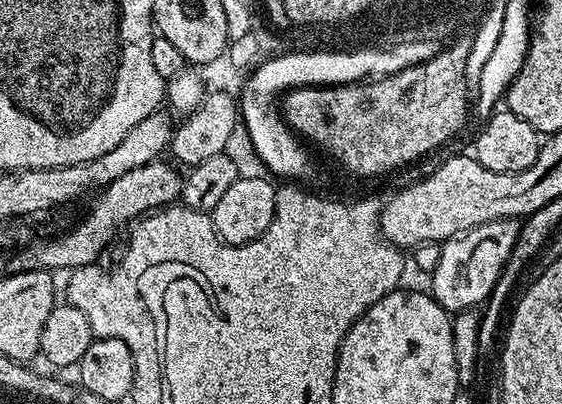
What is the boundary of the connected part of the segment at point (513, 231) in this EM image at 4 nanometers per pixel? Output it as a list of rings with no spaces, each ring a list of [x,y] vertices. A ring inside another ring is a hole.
[[[517,220],[489,221],[441,242],[440,263],[429,274],[429,292],[438,300],[440,307],[453,315],[463,309],[481,306],[496,287],[500,275],[510,258],[512,247],[518,238],[520,225]]]

